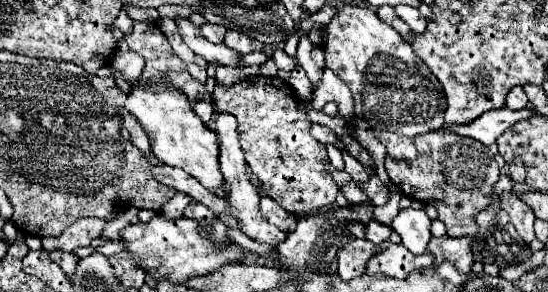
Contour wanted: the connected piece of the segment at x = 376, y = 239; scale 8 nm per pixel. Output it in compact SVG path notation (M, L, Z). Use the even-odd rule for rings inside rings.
M369 221L369 223L365 225L365 237L367 237L367 241L371 241L371 243L375 243L375 245L387 241L389 235L391 235L391 231L393 231L391 227L385 227L385 225L377 223L377 221Z

